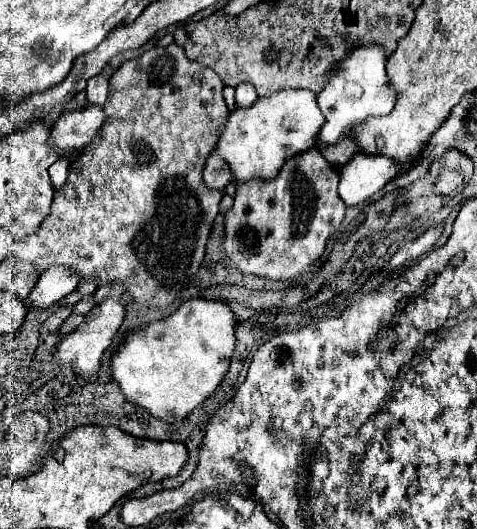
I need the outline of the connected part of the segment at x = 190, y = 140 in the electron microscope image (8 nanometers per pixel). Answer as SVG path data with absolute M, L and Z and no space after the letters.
M171 44L167 48L155 46L155 48L147 50L141 58L123 62L109 80L109 98L107 98L107 102L103 106L103 112L105 112L103 128L99 130L95 140L91 140L91 144L87 144L87 148L83 148L83 152L79 152L79 156L71 162L65 186L55 190L49 216L41 222L41 226L39 226L39 230L35 234L31 234L23 242L19 242L17 260L33 264L37 268L37 272L45 272L51 266L71 266L71 268L75 268L79 272L79 276L83 280L97 280L97 284L119 282L119 284L123 284L127 288L127 294L123 298L117 298L117 296L111 294L109 298L115 298L124 303L128 302L129 297L131 297L133 298L133 304L137 308L141 308L141 306L155 306L155 308L169 306L179 296L183 286L199 270L199 266L203 262L203 256L205 256L205 244L209 240L213 220L219 214L219 202L223 200L223 192L215 190L215 188L207 188L203 184L203 178L201 178L205 160L209 158L209 154L217 146L217 140L221 136L221 128L227 122L227 108L223 104L221 90L223 90L223 82L219 80L219 76L211 68L203 68L201 64L189 60L185 56L183 48L177 46L177 44Z

